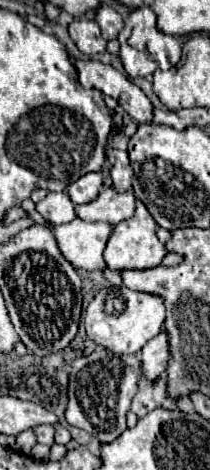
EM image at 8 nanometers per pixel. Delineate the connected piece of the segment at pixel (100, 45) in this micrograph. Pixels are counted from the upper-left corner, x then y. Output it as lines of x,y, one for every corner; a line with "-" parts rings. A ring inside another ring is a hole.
73,20
69,24
69,36
87,56
95,56
99,52
105,52
107,48
107,40
101,36
101,30
93,20

